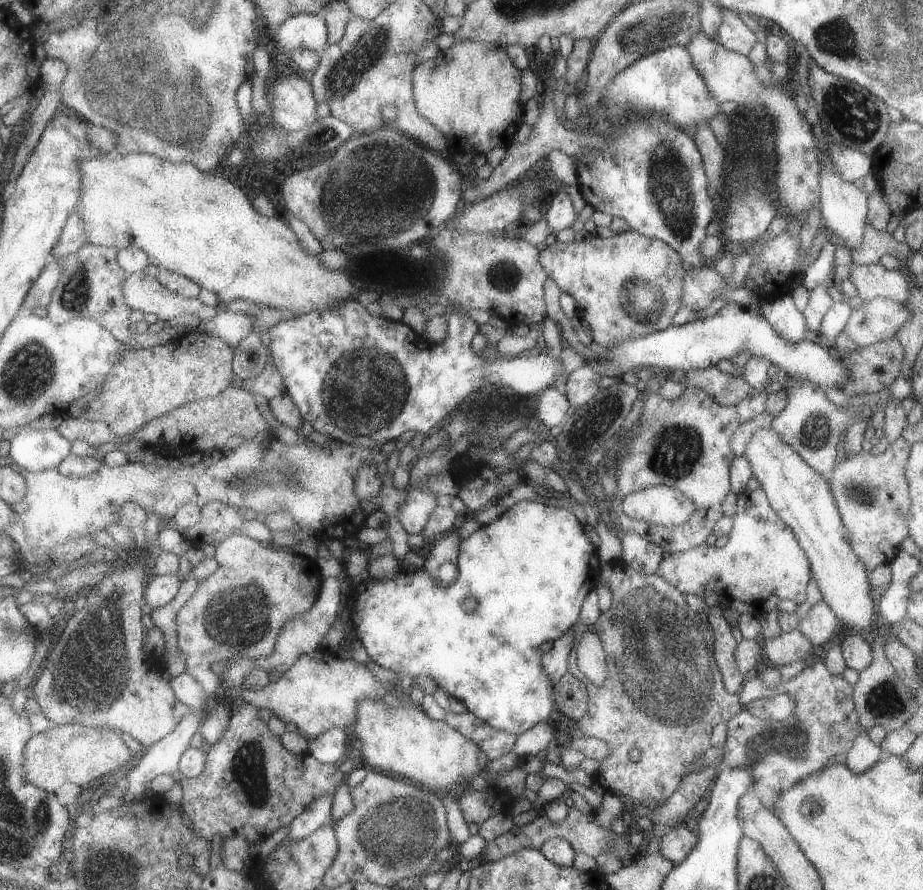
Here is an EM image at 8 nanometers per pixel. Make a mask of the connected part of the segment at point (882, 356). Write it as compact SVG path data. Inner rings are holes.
M891 336L874 344L856 348L854 351L840 353L838 357L849 374L840 389L849 398L853 394L874 394L888 388L901 371L904 349L898 339Z

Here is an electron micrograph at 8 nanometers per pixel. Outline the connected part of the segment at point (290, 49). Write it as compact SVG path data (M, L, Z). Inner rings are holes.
M300 13L290 17L277 32L275 44L293 56L300 49L320 52L329 44L329 25L324 15Z

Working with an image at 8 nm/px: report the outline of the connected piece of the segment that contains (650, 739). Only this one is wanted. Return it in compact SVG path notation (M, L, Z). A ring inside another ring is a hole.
M622 561L607 567L604 579L612 593L610 608L592 626L580 622L573 626L575 642L567 669L586 685L589 696L586 712L576 721L576 726L584 736L597 738L609 746L609 755L600 761L601 765L593 775L594 781L606 791L627 796L638 803L658 800L661 804L678 790L688 773L695 773L691 772L691 767L711 746L710 735L714 726L728 722L743 706L737 693L730 694L724 686L713 655L713 632L706 615L694 611L686 603L685 594L656 573L636 572ZM587 631L593 631L600 637L607 658L607 679L600 686L588 681L577 665L577 642ZM633 748L640 751L638 762L628 759Z

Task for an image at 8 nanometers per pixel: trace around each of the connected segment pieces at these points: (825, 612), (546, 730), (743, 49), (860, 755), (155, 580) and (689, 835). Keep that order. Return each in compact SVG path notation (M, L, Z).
M821 601L811 606L797 629L817 648L823 649L830 643L830 636L840 623L834 611Z
M548 720L519 734L513 746L516 756L534 756L548 748L553 740L559 740L559 735L554 727L554 723Z
M723 6L720 9L723 15L716 39L725 49L748 55L758 42L755 32L748 28L736 11L724 9Z
M863 728L846 753L846 766L855 773L863 773L882 758L881 754L881 746L872 742L867 729Z
M179 575L151 576L147 585L147 609L155 611L170 604L180 593L184 581Z
M676 825L660 837L659 854L677 865L690 854L696 843L694 831Z

